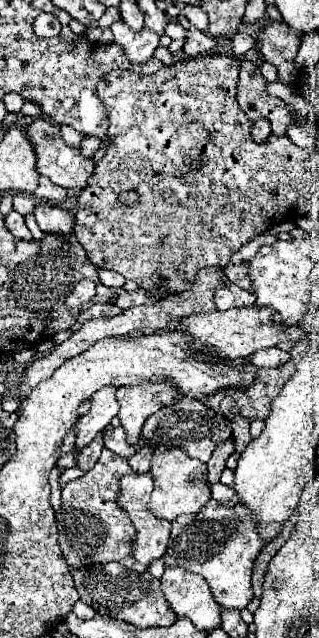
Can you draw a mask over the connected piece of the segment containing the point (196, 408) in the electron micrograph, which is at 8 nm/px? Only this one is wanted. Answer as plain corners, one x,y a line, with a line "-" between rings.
181,398
171,406
161,408
153,416
149,416
143,424
143,434
141,434
151,448
183,448
189,456
199,458
201,462
207,462
211,458
213,448
231,436
231,424
227,418
213,414
207,410
201,402
195,398

